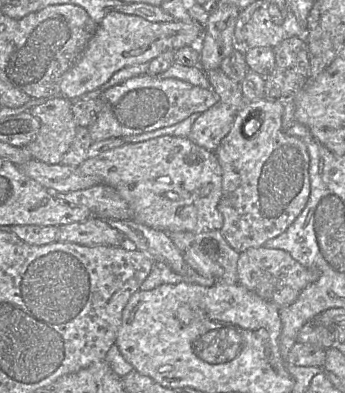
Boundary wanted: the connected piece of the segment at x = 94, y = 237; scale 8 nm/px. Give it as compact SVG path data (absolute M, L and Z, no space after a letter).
M98 217L58 227L57 242L84 246L124 246L126 237L111 224Z

